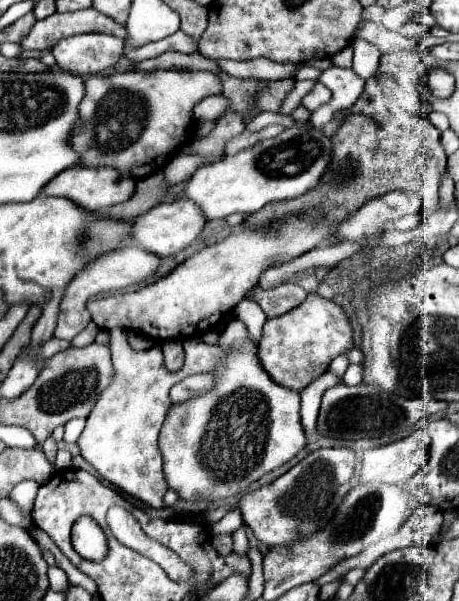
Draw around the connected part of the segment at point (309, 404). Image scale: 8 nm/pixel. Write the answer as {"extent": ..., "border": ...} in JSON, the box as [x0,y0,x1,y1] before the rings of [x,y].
{"extent":[300,373,338,433],"border":[[[324,373],[314,383],[310,383],[300,395],[302,395],[302,425],[306,433],[312,433],[316,429],[316,417],[320,409],[320,399],[326,389],[336,385],[338,379],[332,373]]]}

